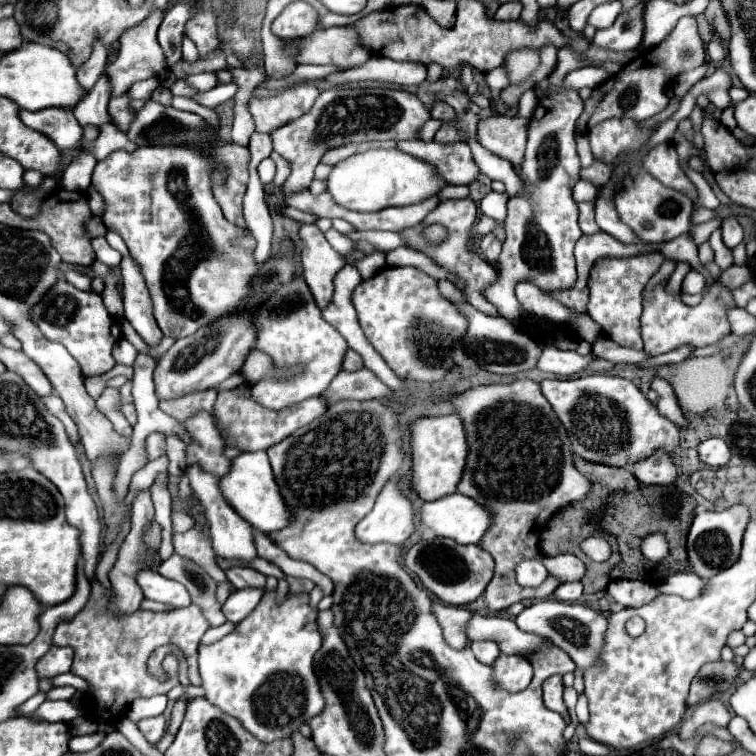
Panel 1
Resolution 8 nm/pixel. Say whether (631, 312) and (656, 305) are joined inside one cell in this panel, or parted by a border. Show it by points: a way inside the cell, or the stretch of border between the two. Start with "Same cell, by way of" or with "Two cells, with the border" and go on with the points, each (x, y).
Two cells, with the border (644, 297), (644, 308), (640, 319), (640, 333), (642, 333), (644, 350)

